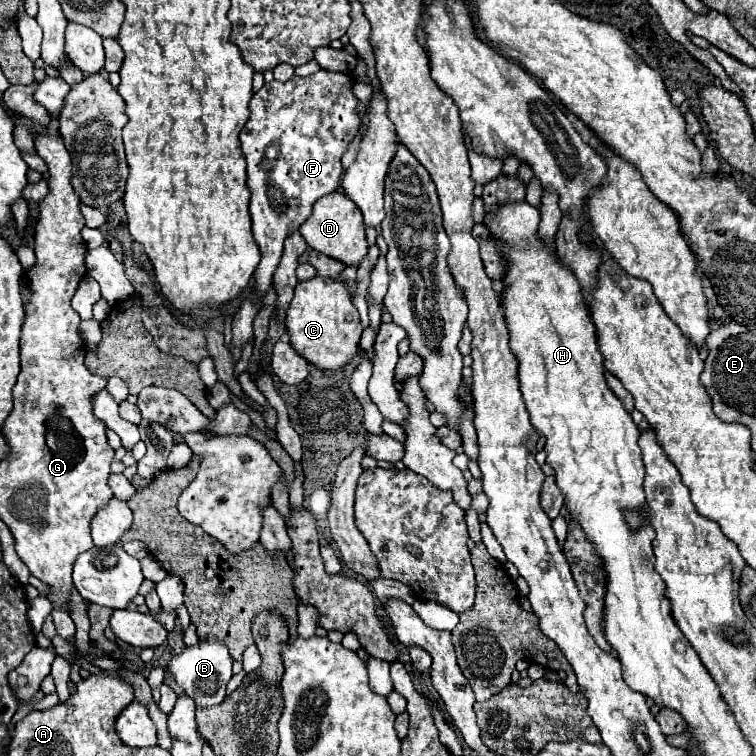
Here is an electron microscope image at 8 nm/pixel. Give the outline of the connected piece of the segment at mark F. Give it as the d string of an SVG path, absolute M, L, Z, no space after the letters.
M318 70L316 74L306 78L294 76L284 84L276 80L264 84L250 100L250 120L240 132L240 142L248 162L248 188L252 192L252 234L262 252L262 260L254 272L254 288L262 294L262 298L266 296L272 284L272 274L282 258L284 240L290 232L298 230L308 220L318 198L338 188L338 180L344 174L340 158L358 130L358 116L354 112L358 98L352 92L352 82L354 78L350 74Z

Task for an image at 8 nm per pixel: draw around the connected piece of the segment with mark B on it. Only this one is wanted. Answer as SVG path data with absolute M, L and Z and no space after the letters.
M198 640L194 646L186 646L180 654L176 654L168 666L174 680L180 688L196 700L196 706L218 706L226 698L226 684L232 678L232 658L228 648L222 642L202 642Z

